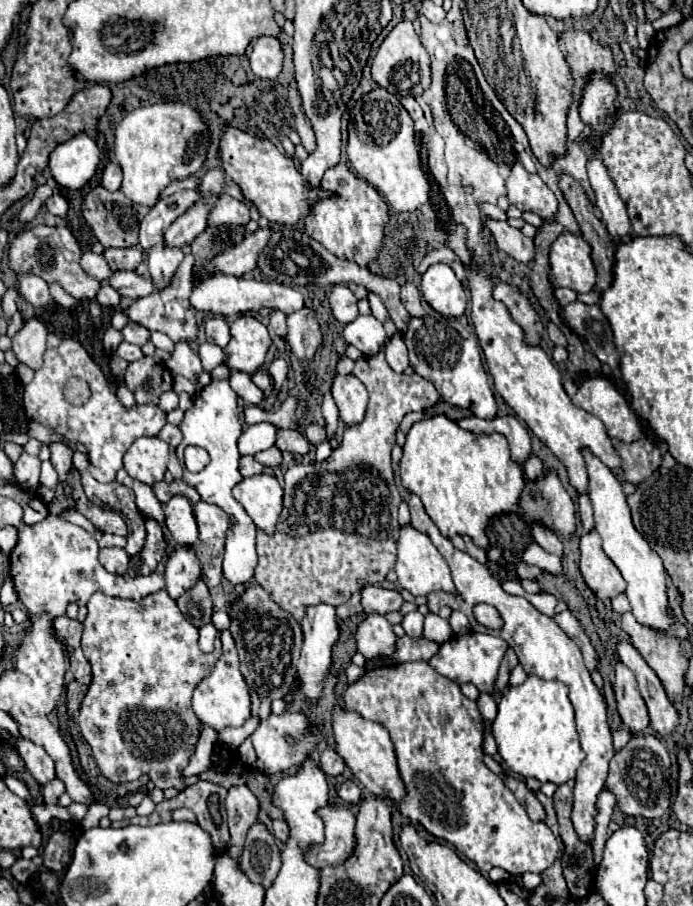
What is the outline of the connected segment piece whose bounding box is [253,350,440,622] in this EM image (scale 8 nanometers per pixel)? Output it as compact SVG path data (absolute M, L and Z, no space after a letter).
M384 350L372 358L358 358L352 374L366 386L370 394L366 418L358 426L350 426L336 450L324 462L298 464L284 474L284 510L278 516L274 534L266 534L256 528L256 551L258 565L254 580L262 586L272 600L286 612L290 612L296 622L308 606L330 604L340 606L350 600L350 596L368 584L382 584L388 570L396 564L396 534L398 524L398 504L400 494L394 484L394 472L390 464L390 452L396 444L396 430L404 414L412 410L426 410L434 406L440 398L434 384L418 374L396 374L386 358Z

